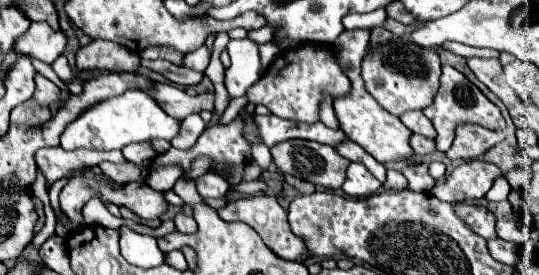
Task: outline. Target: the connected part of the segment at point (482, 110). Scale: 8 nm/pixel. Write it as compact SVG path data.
M443 66L443 74L441 74L441 84L439 84L439 90L433 98L433 102L429 104L429 108L423 110L423 114L427 118L431 118L431 122L435 124L435 130L437 130L437 138L435 138L435 146L439 152L447 152L451 142L453 142L453 132L455 132L455 126L457 124L465 124L465 122L473 122L473 124L481 124L489 130L503 130L505 128L505 120L499 112L499 108L489 102L481 90L471 84L459 70L455 70L453 66Z

